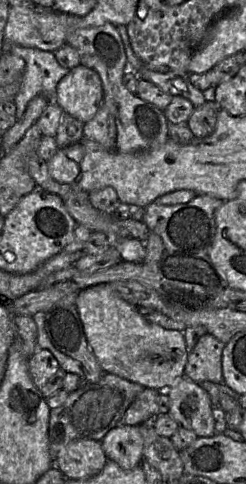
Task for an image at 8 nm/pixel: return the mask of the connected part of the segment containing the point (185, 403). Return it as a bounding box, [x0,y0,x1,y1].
[168,377,216,437]

